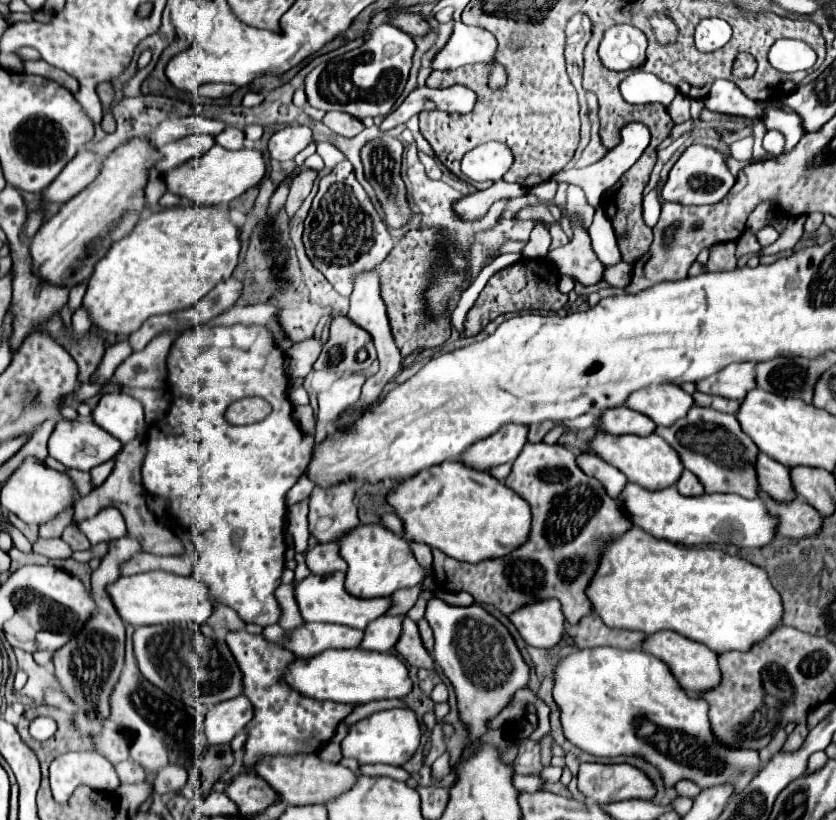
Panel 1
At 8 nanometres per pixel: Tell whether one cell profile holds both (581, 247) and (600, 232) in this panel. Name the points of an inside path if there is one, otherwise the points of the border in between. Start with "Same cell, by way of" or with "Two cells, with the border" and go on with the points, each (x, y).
Two cells, with the border (588, 231), (593, 252), (595, 252), (597, 258), (606, 267)

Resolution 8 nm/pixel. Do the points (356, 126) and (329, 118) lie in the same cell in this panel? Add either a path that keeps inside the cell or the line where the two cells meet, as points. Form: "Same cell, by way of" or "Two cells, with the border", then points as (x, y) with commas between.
Same cell, by way of (342, 120)

